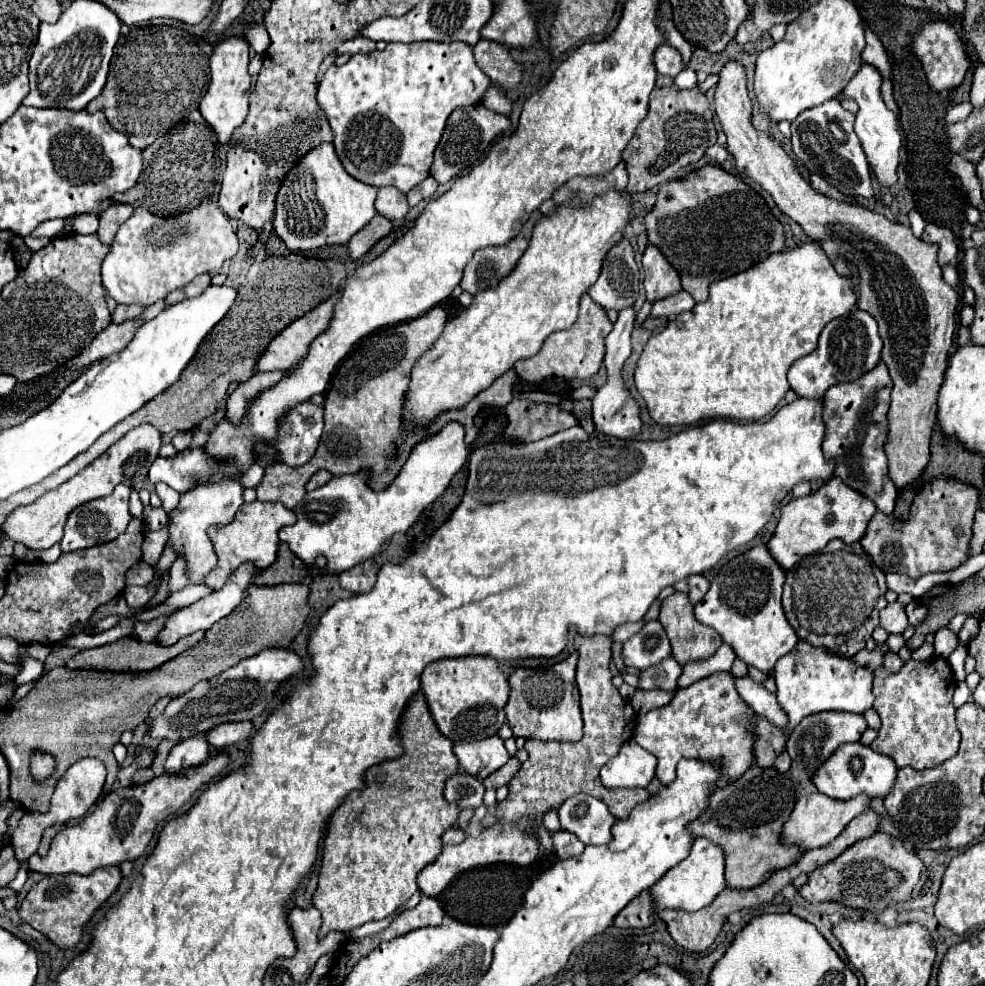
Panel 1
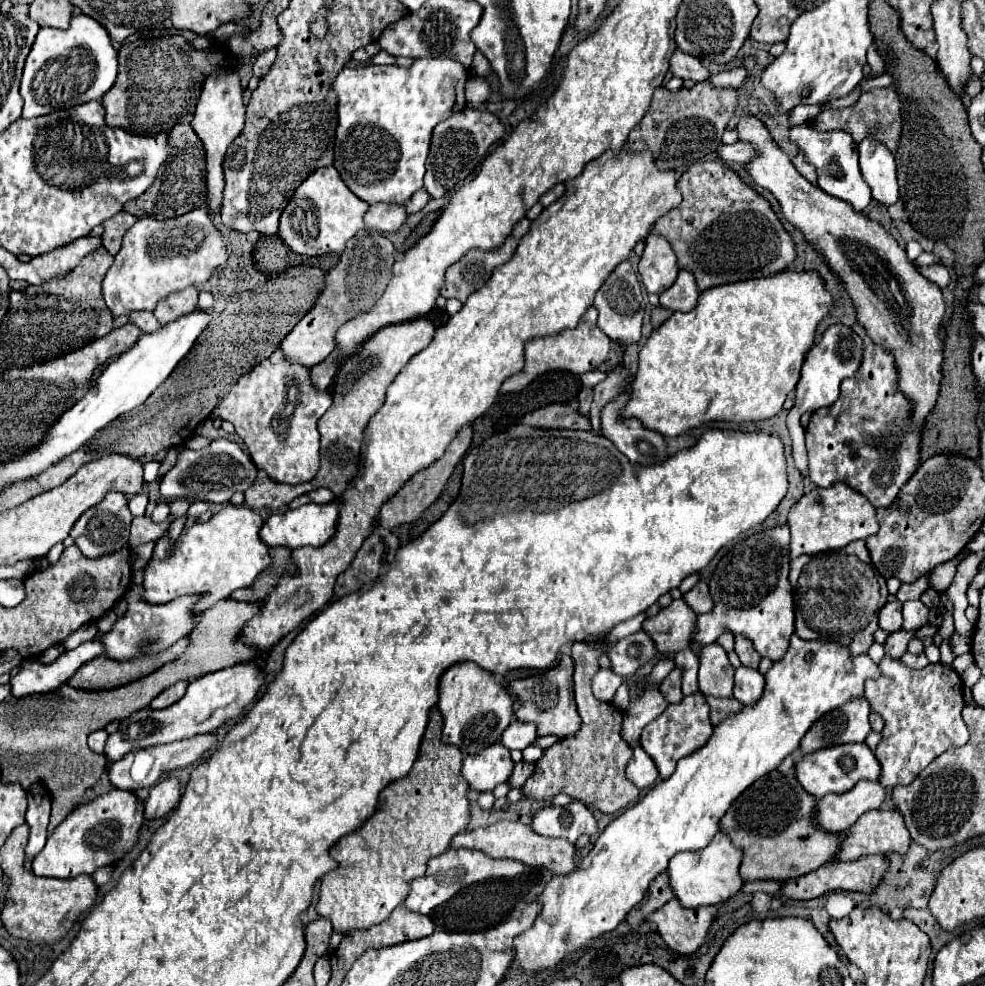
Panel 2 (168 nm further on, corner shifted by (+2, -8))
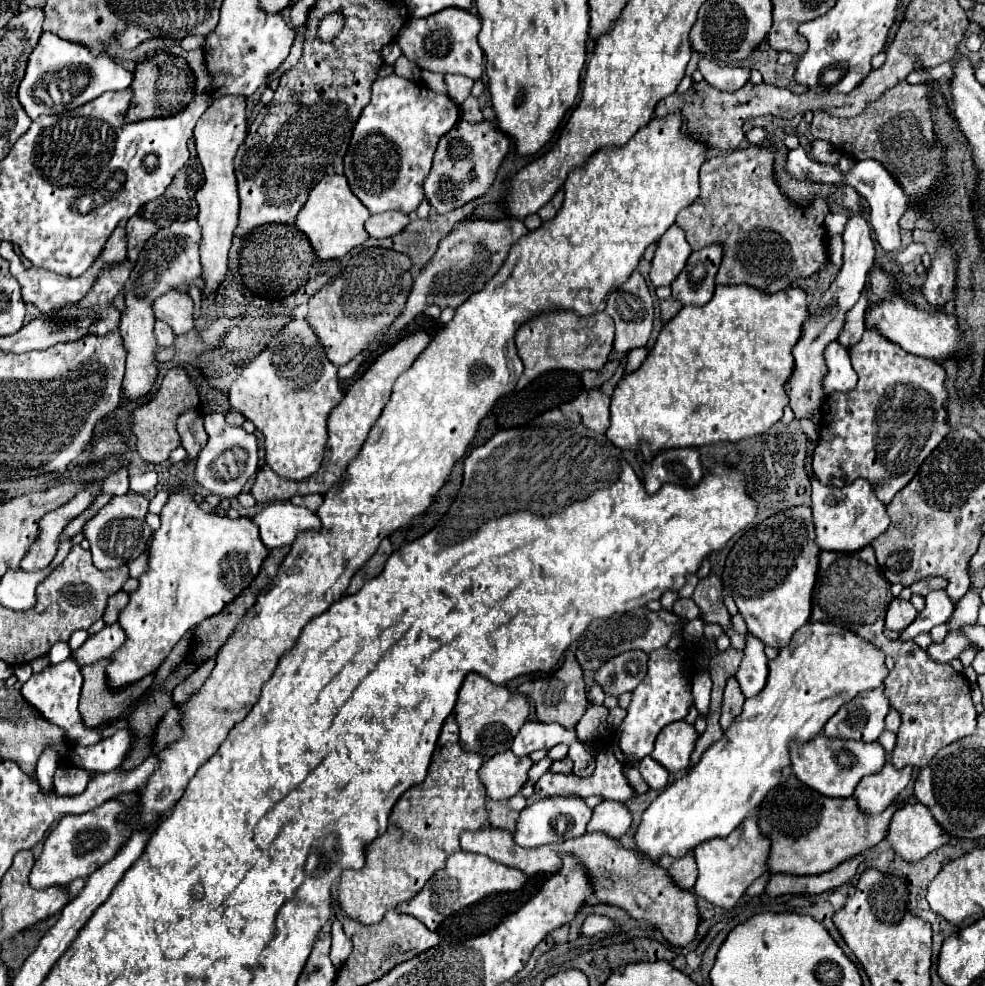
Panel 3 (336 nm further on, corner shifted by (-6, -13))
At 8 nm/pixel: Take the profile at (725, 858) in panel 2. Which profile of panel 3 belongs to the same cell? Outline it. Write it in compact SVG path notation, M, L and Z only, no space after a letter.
M754 814L748 816L744 824L738 826L734 832L730 832L726 840L710 840L706 844L698 844L698 848L694 850L698 866L698 880L694 892L718 908L734 908L746 888L766 872L768 850L770 842L760 834L758 818Z

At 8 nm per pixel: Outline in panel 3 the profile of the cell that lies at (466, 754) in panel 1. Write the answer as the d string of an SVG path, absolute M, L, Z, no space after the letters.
M510 750L486 760L480 770L480 782L486 788L488 798L492 800L508 800L526 784L528 770L532 760L528 756L518 758Z

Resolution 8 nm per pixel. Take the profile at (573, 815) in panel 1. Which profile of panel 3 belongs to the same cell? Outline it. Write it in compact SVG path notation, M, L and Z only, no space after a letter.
M574 796L544 798L520 812L514 840L524 848L536 848L536 846L550 844L550 842L564 842L570 838L578 838L582 836L582 832L586 832L586 824L590 816L592 816L592 810L584 804L582 798L574 798Z

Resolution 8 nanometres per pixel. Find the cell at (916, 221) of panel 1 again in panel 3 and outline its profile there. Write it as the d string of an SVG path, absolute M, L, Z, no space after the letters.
M911 243L906 249L899 252L895 260L898 264L904 264L911 261L914 261L917 257L921 257L926 253L926 248L924 245L919 243Z

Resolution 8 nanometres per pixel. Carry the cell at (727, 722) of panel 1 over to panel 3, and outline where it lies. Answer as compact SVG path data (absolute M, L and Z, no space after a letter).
M686 720L672 722L658 734L650 756L660 762L670 774L676 774L690 766L690 756L694 752L696 740L698 732L694 724L688 724Z

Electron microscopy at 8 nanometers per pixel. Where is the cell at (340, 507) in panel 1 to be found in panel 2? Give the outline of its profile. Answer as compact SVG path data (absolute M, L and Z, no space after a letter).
M326 503L326 505L302 505L298 509L284 509L284 511L270 511L270 515L264 519L264 525L260 529L260 539L268 545L268 547L288 547L288 549L296 549L296 547L304 547L304 545L312 545L312 547L320 547L324 545L336 529L336 521L338 521L338 503Z

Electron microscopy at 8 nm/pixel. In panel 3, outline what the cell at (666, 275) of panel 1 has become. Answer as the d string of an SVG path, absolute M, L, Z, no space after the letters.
M676 224L666 230L666 234L660 238L654 260L652 260L652 270L650 270L650 280L652 284L658 286L670 286L676 276L684 270L686 260L690 258L692 250L684 238L682 228Z

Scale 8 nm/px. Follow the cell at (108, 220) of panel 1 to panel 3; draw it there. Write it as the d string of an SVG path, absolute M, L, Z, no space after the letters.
M132 216L126 224L126 246L128 246L128 260L134 262L138 258L138 252L142 250L142 244L150 234L154 234L158 228L140 216Z

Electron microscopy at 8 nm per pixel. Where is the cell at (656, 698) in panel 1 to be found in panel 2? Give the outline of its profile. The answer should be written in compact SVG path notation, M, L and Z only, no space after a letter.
M672 669L670 677L662 681L660 685L660 693L670 701L670 703L680 703L684 697L682 697L682 691L680 691L680 679L682 679L682 669Z

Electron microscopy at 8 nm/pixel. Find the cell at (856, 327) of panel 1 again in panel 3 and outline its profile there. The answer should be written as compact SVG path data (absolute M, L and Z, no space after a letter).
M832 342L824 350L826 376L822 378L824 396L832 396L834 392L850 392L858 384L858 376L850 362L850 352L838 342Z

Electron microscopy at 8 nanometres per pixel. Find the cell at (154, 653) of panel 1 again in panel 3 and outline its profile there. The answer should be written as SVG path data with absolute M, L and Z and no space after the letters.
M100 660L98 664L82 668L84 686L80 694L80 714L84 724L90 728L118 718L120 710L126 710L132 702L136 702L136 698L140 698L154 682L154 674L148 674L126 688L110 688L106 666L108 660Z

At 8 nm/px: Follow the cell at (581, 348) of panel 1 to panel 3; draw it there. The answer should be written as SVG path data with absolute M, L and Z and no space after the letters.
M554 312L550 316L540 316L530 324L524 324L516 336L518 354L524 360L524 374L520 376L516 390L520 392L534 378L550 370L572 370L572 372L600 370L612 354L612 340L614 340L614 320L606 312L598 312L582 320L578 320L574 312Z

